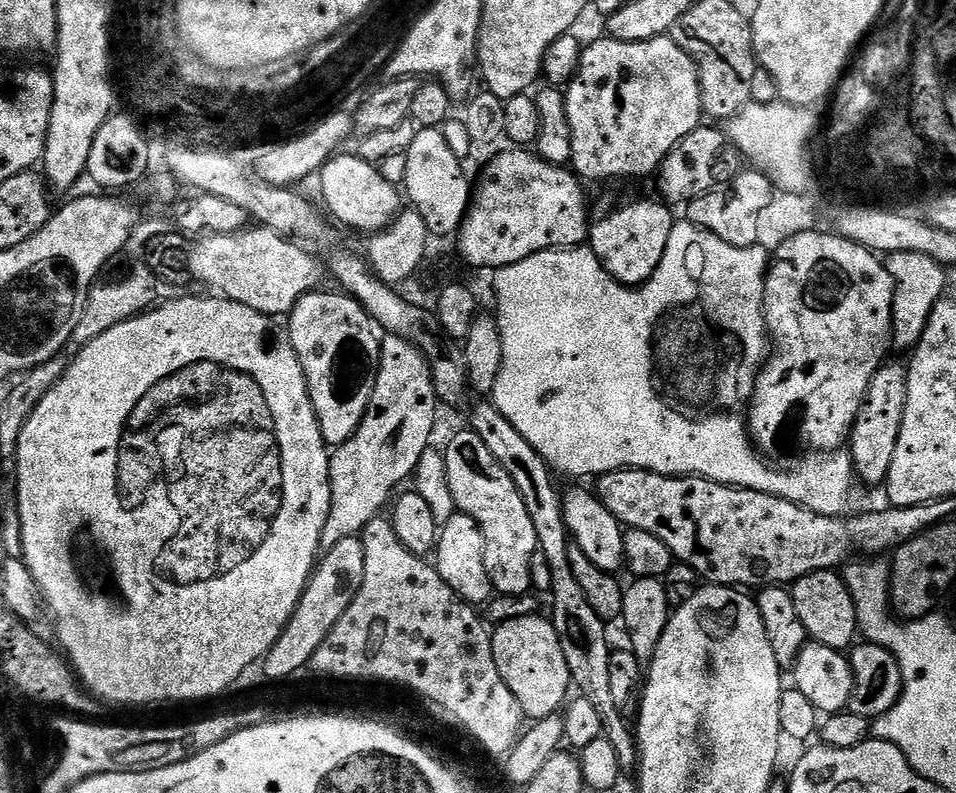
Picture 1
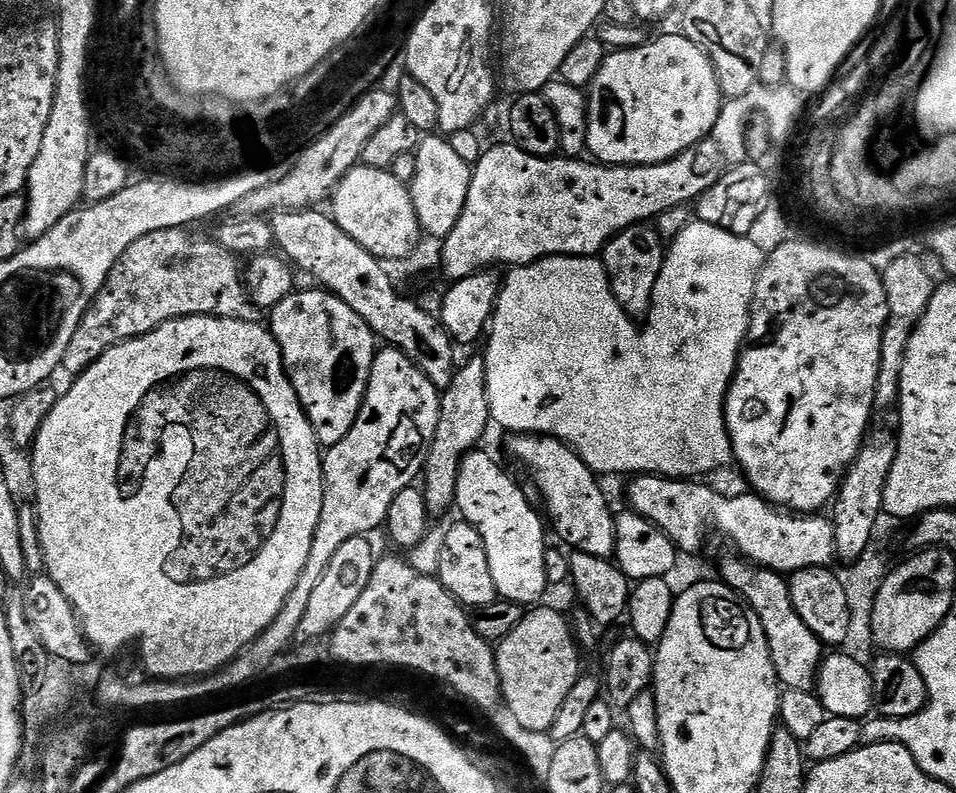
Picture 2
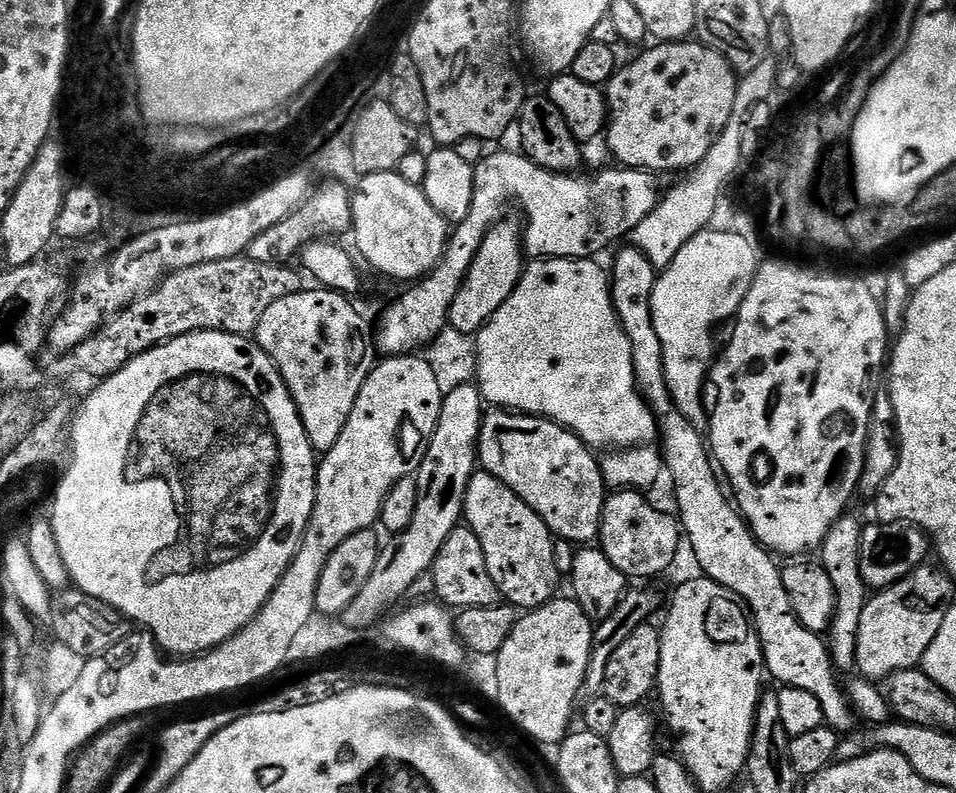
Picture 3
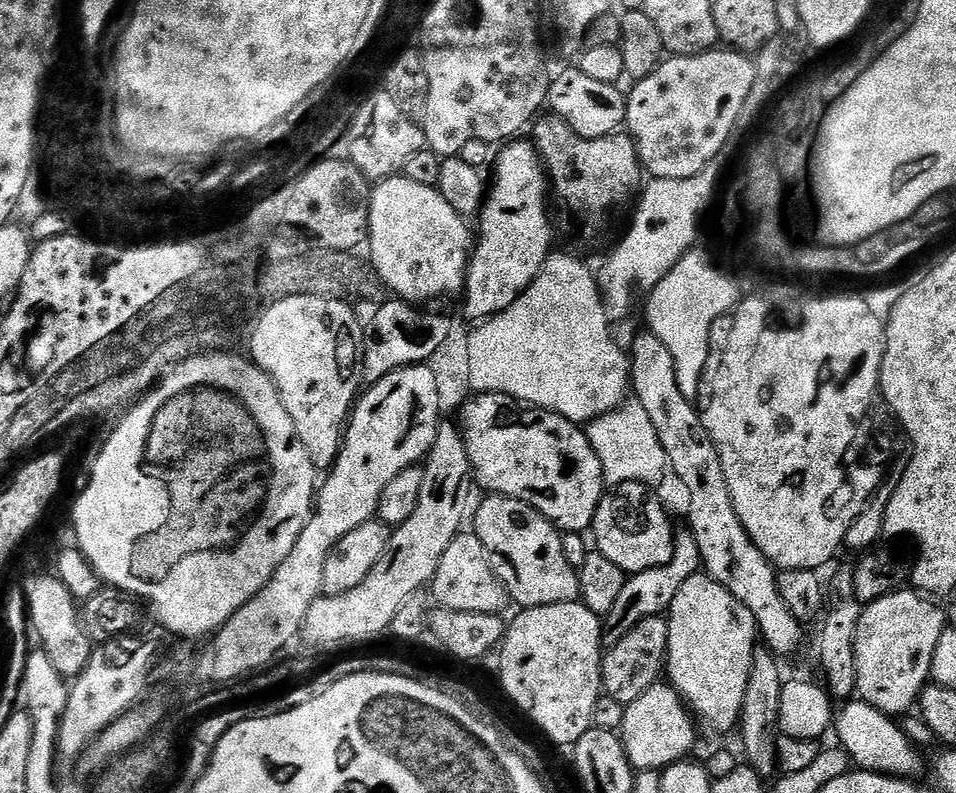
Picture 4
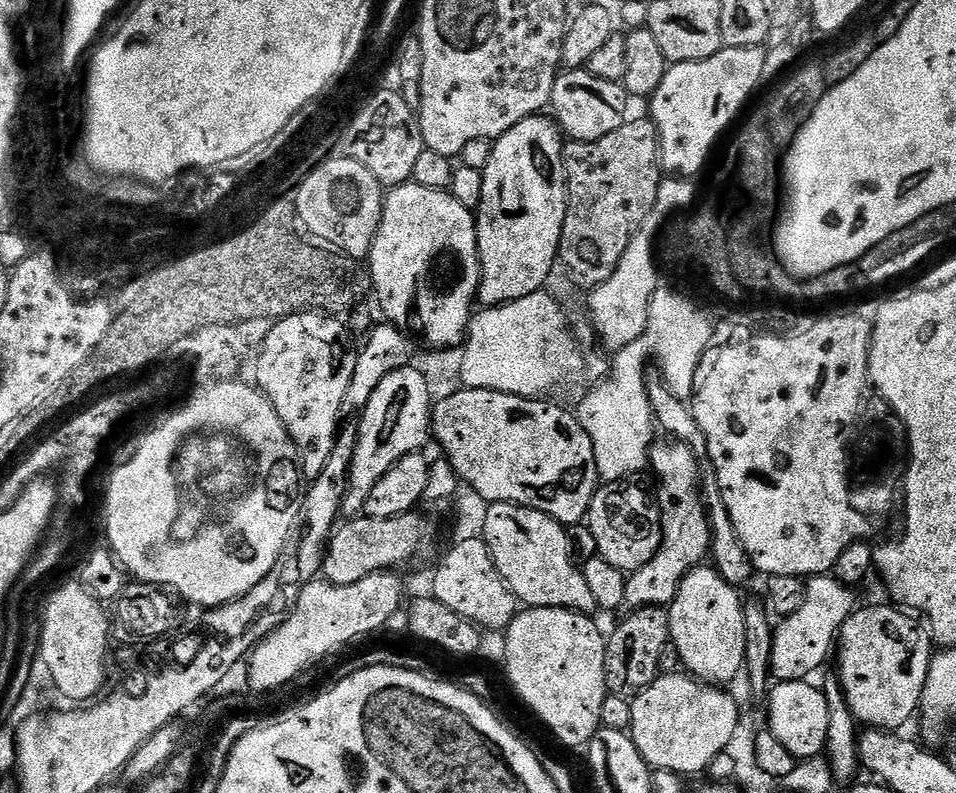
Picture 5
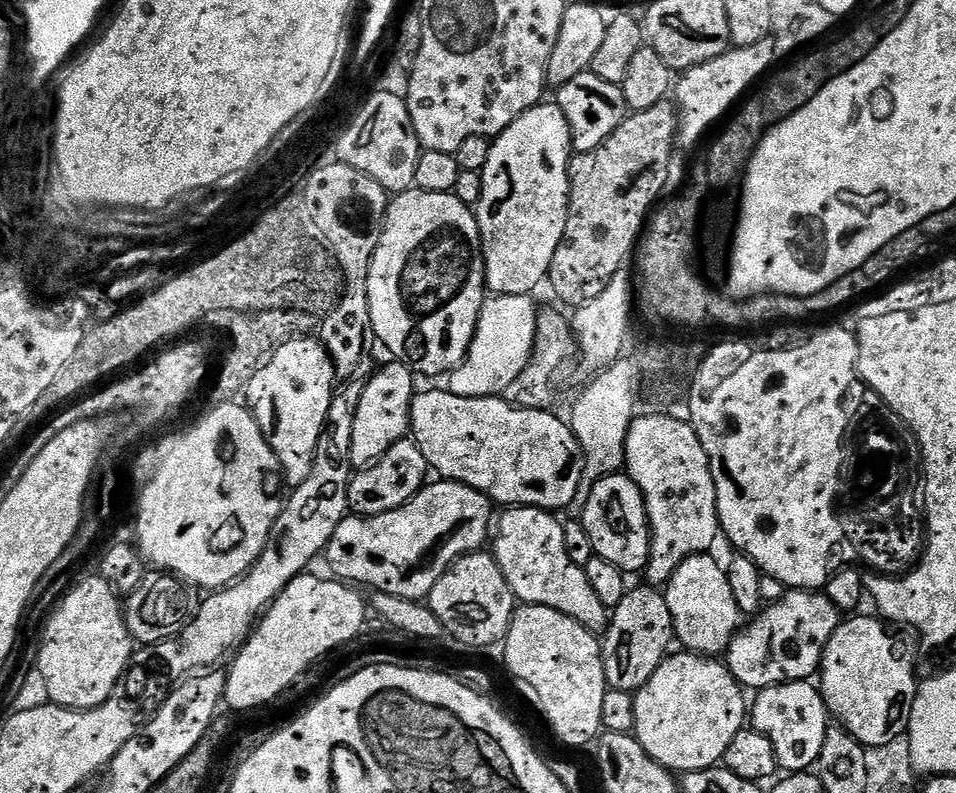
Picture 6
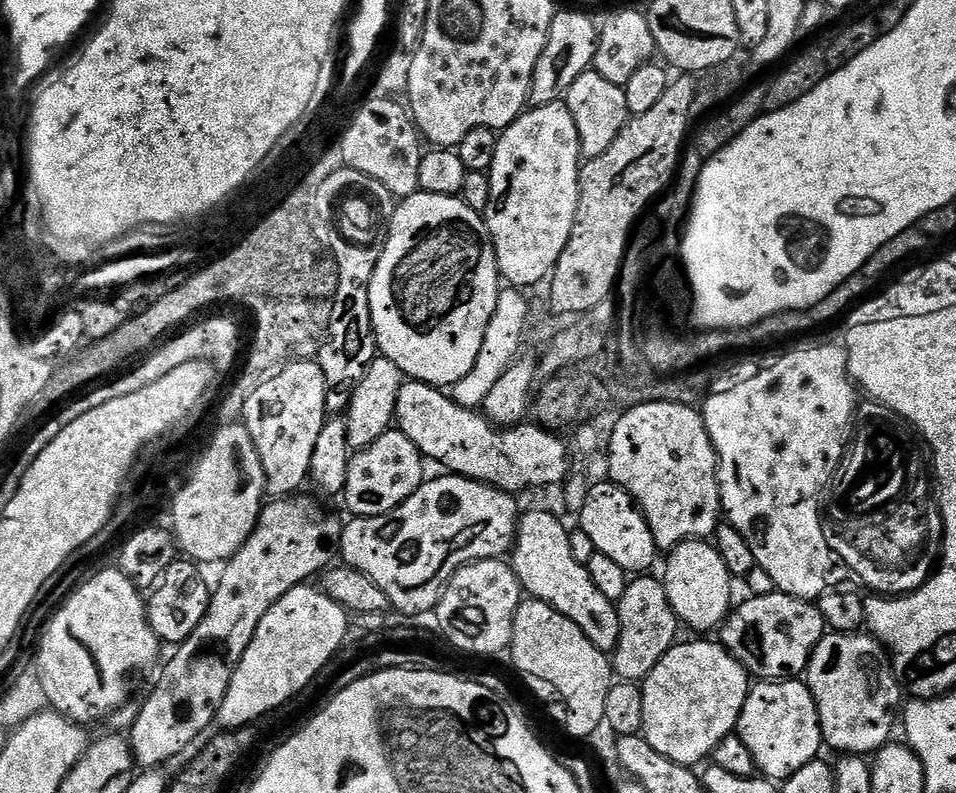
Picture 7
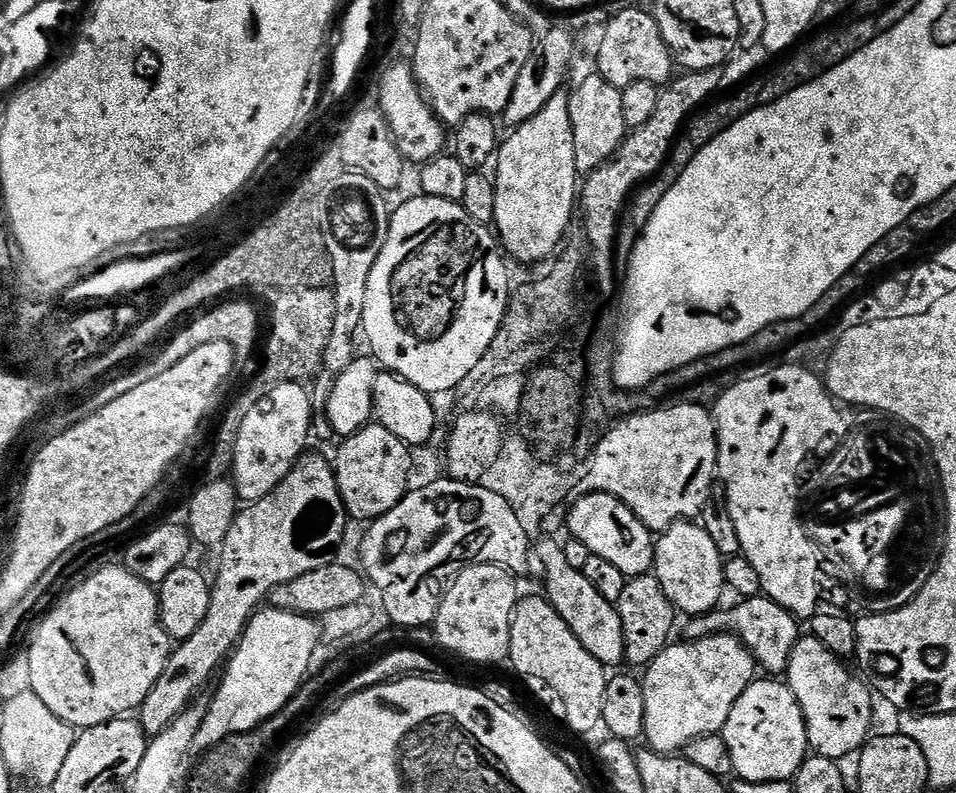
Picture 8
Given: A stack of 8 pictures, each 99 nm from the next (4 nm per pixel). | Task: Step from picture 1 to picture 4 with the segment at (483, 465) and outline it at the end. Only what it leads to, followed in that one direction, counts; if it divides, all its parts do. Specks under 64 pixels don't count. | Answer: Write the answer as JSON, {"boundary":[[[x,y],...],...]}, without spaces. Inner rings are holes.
{"boundary":[[[488,494],[485,500],[476,508],[476,536],[486,546],[490,566],[494,574],[508,591],[511,603],[521,609],[550,606],[551,604],[570,604],[580,600],[580,578],[577,569],[566,562],[566,554],[562,554],[562,533],[555,528],[550,520],[529,504],[515,500],[512,496],[497,496]]]}

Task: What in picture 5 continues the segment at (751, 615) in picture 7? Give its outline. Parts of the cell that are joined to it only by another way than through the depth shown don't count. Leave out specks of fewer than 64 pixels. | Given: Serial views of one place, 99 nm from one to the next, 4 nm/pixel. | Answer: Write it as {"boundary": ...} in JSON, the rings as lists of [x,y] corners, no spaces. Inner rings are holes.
{"boundary":[[[825,574],[823,576],[809,576],[804,585],[804,601],[802,606],[789,616],[783,617],[775,625],[772,633],[774,648],[772,650],[772,676],[777,681],[785,680],[808,680],[828,660],[828,654],[833,653],[834,645],[840,635],[840,628],[850,618],[850,614],[856,611],[858,601],[851,587],[836,579],[835,575]]]}

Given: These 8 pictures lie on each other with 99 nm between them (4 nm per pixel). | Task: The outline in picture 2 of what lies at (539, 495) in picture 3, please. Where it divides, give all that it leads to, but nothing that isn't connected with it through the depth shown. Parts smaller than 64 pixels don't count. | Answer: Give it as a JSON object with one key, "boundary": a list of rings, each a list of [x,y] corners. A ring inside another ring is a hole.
{"boundary":[[[516,434],[509,440],[512,440],[508,444],[509,454],[532,471],[532,480],[548,503],[551,531],[553,528],[569,549],[601,558],[611,557],[616,550],[616,516],[596,481],[599,480],[597,473],[588,469],[576,451],[553,436]]]}

